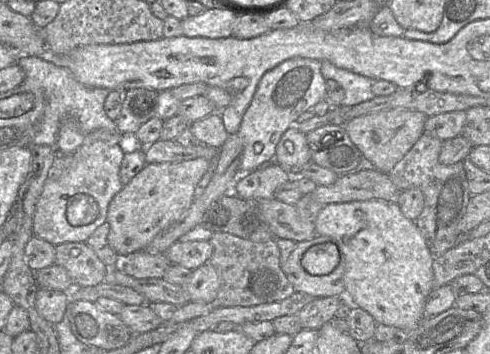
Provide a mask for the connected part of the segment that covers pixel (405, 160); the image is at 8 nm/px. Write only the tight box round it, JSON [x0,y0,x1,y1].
[388,130,472,257]

